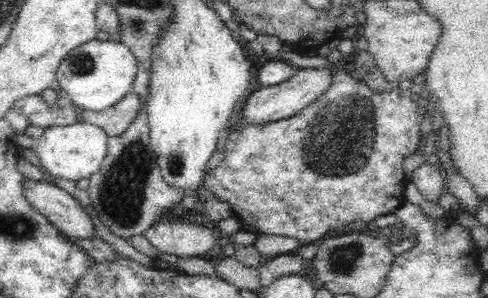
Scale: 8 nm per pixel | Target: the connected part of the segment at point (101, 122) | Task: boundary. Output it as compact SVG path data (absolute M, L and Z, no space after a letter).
M126 93L112 108L104 109L103 112L81 111L78 120L99 126L107 137L121 135L138 116L144 103L136 93Z

